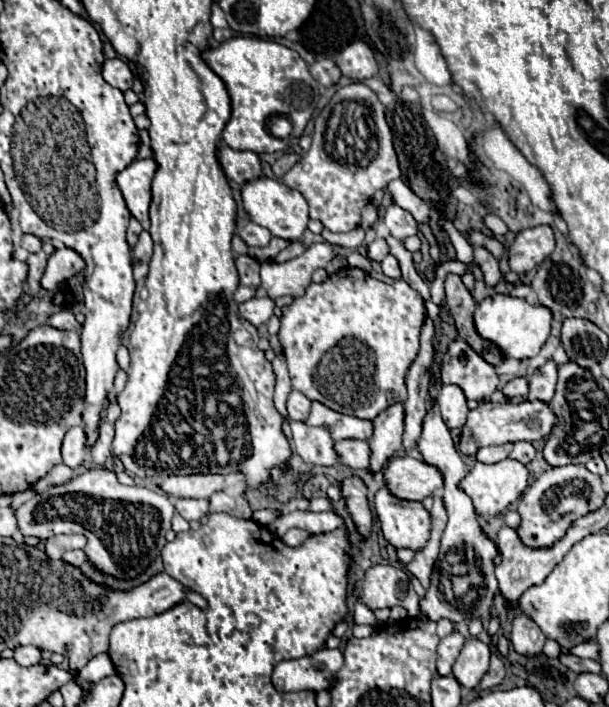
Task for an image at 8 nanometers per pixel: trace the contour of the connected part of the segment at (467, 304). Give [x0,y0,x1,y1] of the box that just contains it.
[445,273,503,365]

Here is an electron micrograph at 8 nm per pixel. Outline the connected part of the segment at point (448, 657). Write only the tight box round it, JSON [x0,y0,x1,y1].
[437,631,463,677]

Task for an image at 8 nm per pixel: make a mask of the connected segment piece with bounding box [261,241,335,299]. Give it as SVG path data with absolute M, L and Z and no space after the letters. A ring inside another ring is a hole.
M313 243L303 255L287 263L267 261L261 265L261 287L271 299L291 295L301 297L311 285L315 269L325 267L335 257L331 243Z

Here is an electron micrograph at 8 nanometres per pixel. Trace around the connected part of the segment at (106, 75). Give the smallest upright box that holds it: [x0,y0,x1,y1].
[103,59,133,91]

